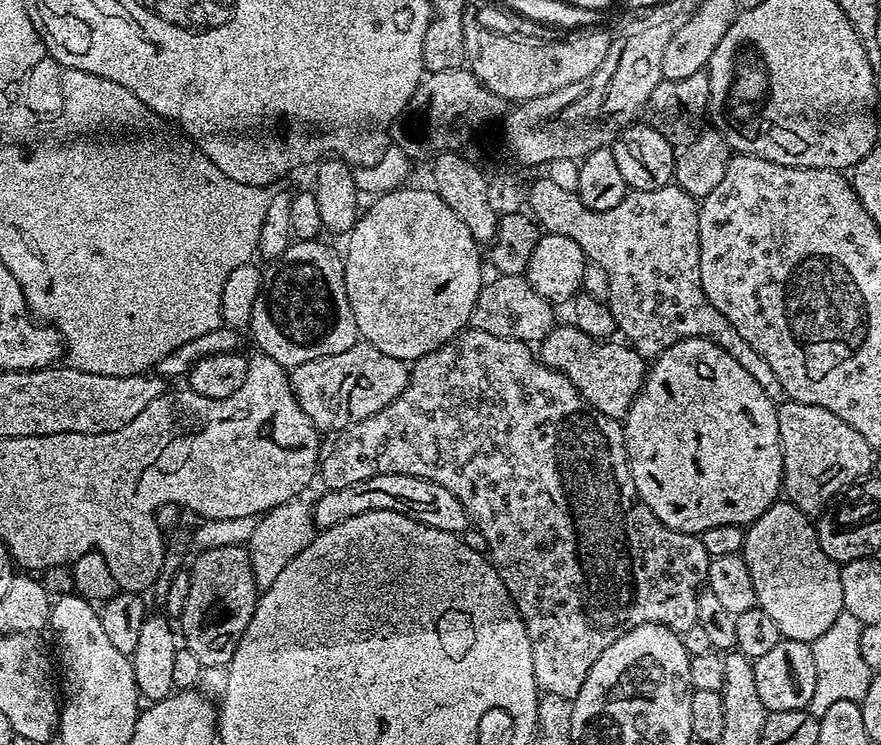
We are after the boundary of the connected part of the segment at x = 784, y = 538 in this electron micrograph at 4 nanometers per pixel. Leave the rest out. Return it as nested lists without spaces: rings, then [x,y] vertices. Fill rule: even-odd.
[[[787,502],[772,504],[753,524],[747,525],[744,537],[743,558],[750,566],[750,578],[754,578],[756,603],[770,618],[774,618],[781,637],[785,640],[817,640],[830,626],[834,618],[844,611],[840,568],[822,550],[816,537],[813,521]]]

